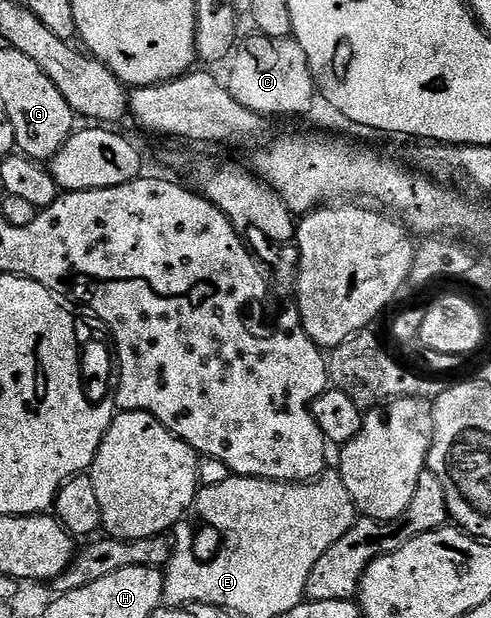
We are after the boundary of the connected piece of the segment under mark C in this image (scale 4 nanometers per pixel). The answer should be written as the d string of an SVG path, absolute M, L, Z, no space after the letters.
M251 34L237 45L232 59L229 61L230 80L228 87L232 98L240 102L240 106L248 106L256 114L267 118L274 116L302 116L314 108L316 89L312 70L308 66L308 58L304 58L304 50L293 38L268 38Z

